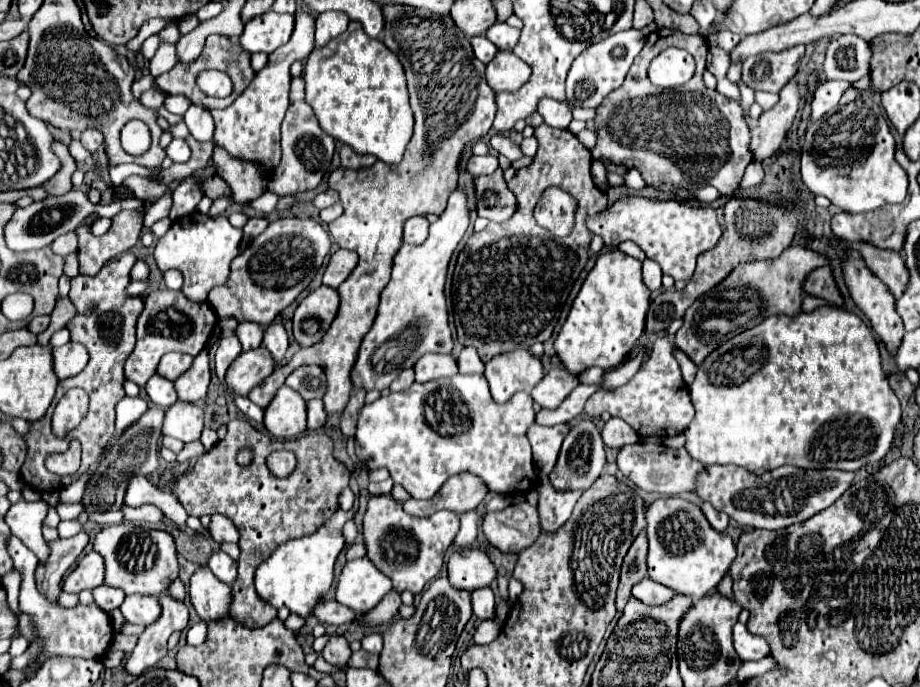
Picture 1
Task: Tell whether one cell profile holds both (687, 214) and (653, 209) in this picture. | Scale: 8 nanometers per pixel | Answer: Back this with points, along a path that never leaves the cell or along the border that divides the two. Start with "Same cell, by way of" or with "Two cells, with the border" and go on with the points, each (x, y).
Same cell, by way of (687, 211)

